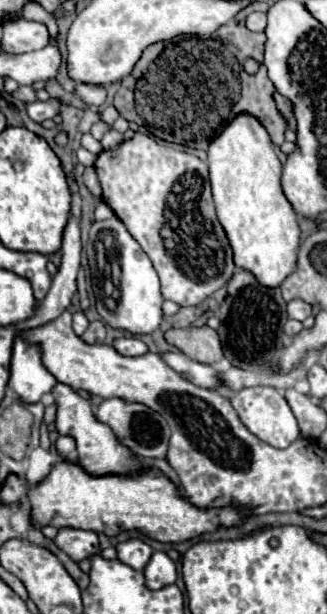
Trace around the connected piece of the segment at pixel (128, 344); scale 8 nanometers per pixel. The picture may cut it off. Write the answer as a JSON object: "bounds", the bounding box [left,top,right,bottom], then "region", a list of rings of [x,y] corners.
{"bounds":[113,335,149,357],"region":[[[127,335],[127,337],[121,337],[113,343],[113,347],[121,353],[121,355],[129,355],[129,357],[139,357],[139,355],[145,355],[149,349],[147,345],[135,337],[135,335]]]}

